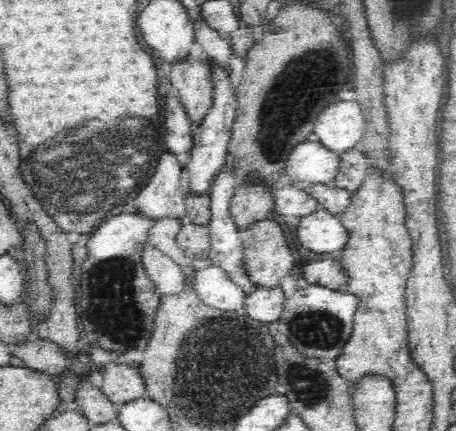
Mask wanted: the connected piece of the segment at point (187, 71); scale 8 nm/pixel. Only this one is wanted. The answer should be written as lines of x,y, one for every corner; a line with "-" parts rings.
187,54
183,60
173,62
168,74
173,92
187,111
191,123
200,124
208,114
214,99
213,63
195,60

